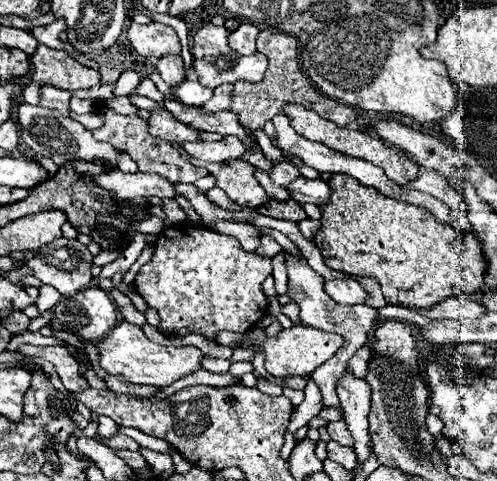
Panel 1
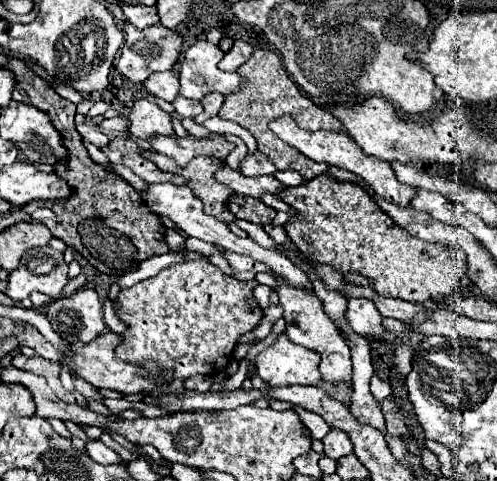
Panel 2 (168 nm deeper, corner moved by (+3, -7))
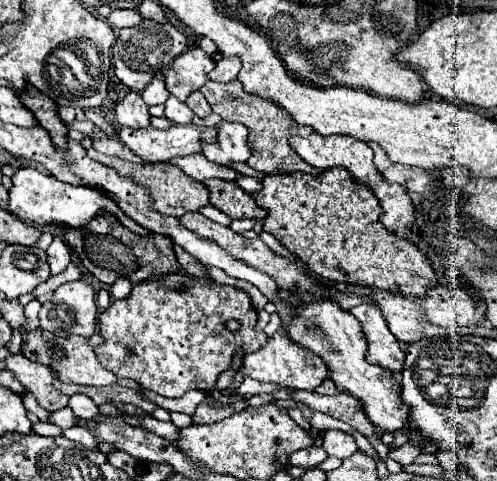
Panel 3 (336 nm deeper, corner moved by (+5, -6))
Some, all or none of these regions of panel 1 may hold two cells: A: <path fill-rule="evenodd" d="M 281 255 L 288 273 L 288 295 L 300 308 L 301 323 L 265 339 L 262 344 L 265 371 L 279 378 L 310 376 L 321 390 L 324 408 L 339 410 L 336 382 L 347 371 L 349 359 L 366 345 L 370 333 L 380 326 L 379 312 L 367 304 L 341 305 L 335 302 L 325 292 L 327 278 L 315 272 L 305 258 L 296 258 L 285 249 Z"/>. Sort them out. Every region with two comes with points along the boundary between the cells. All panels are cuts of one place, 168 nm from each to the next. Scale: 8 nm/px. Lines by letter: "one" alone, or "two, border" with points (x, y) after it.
A: two, border (301, 323), (331, 331), (342, 338), (341, 345), (332, 356), (309, 375)

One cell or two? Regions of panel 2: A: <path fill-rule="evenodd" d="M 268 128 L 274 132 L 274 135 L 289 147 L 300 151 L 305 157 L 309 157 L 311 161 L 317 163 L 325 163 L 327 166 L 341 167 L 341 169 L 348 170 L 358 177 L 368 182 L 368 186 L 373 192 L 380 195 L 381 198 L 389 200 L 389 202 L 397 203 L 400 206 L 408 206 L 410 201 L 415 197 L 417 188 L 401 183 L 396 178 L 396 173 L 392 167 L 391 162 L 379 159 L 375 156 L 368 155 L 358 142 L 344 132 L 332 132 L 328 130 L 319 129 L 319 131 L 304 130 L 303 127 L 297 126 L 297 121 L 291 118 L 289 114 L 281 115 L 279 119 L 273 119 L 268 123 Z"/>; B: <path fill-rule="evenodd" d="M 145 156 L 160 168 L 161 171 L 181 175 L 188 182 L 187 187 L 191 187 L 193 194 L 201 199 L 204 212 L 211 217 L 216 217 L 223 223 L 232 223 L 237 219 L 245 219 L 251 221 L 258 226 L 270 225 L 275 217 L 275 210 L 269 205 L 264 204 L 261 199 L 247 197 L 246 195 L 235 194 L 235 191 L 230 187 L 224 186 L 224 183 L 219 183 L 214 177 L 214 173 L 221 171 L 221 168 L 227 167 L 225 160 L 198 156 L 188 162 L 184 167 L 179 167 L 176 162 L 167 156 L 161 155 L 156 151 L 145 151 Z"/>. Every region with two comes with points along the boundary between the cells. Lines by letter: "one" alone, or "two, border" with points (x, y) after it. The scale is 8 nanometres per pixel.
A: one
B: two, border (235, 194), (228, 200), (227, 208), (236, 217)

